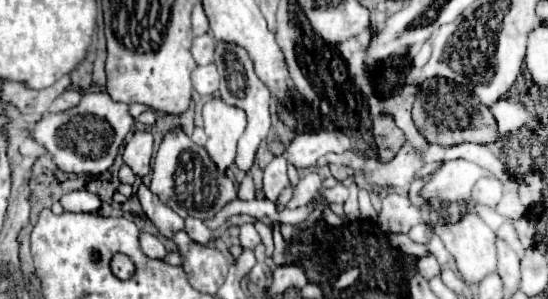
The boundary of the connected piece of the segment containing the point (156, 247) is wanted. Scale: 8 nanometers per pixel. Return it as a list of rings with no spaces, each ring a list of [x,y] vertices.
[[[140,233],[140,249],[151,259],[162,259],[166,255],[164,245],[160,243],[160,239],[150,235],[150,233]]]

